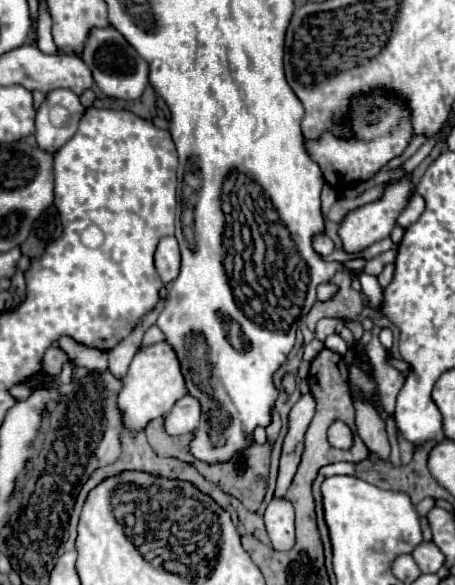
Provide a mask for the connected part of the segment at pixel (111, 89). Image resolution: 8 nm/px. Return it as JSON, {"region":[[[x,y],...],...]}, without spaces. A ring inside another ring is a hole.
{"region":[[[91,28],[83,46],[81,58],[89,66],[95,84],[107,96],[121,100],[137,100],[149,84],[149,64],[137,54],[137,50],[113,28]]]}

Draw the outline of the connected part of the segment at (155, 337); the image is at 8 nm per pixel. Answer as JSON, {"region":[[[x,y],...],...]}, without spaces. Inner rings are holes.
{"region":[[[151,326],[145,336],[143,336],[143,342],[139,348],[145,348],[145,346],[151,346],[151,344],[157,344],[157,342],[163,342],[165,340],[165,334],[157,328],[157,326]]]}

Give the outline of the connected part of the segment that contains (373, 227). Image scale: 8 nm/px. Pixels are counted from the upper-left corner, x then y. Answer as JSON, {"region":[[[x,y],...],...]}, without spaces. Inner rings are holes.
{"region":[[[405,176],[405,178],[401,178],[401,180],[391,182],[379,202],[365,204],[365,206],[361,206],[361,208],[349,212],[347,218],[343,220],[341,228],[339,228],[339,236],[341,236],[341,240],[343,240],[345,252],[359,252],[359,250],[371,246],[373,242],[387,238],[387,236],[391,234],[391,228],[395,226],[397,216],[401,214],[401,210],[403,210],[403,208],[407,206],[407,202],[409,202],[409,192],[411,192],[411,190],[413,190],[411,178]]]}

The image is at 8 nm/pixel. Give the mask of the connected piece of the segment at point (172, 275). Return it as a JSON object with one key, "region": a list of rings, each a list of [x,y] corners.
{"region":[[[175,236],[161,238],[155,252],[155,268],[163,284],[169,284],[179,276],[179,266],[181,266],[181,256],[179,256],[179,244]]]}

